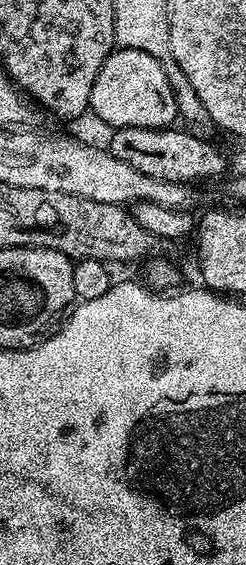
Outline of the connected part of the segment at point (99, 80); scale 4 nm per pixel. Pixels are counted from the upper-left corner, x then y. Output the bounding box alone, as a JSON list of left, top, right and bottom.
[88,47,177,129]

